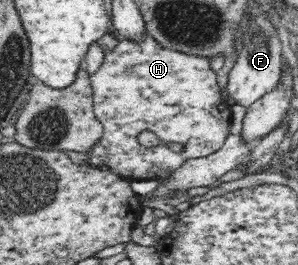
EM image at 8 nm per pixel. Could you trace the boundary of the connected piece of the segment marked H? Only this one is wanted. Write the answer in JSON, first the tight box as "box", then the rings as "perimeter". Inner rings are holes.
{"box":[83,31,231,181],"perimeter":[[[147,31],[139,39],[125,38],[113,44],[111,51],[105,50],[103,65],[90,75],[90,84],[94,99],[94,114],[104,127],[97,143],[91,150],[83,153],[88,158],[88,166],[95,169],[109,170],[130,181],[164,181],[178,171],[187,159],[198,159],[217,152],[230,134],[231,106],[223,100],[217,86],[217,74],[211,68],[209,57],[163,47]],[[143,131],[153,132],[161,140],[161,144],[150,148],[143,147],[138,141],[139,134]],[[169,143],[181,143],[185,148],[183,153],[170,151],[167,148]]]}

